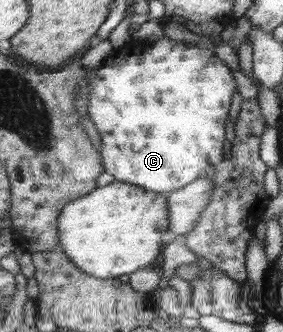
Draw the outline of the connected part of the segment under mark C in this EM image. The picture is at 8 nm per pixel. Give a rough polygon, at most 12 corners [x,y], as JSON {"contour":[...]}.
{"contour":[[132,39],[89,80],[105,171],[169,196],[225,160],[214,48]]}

